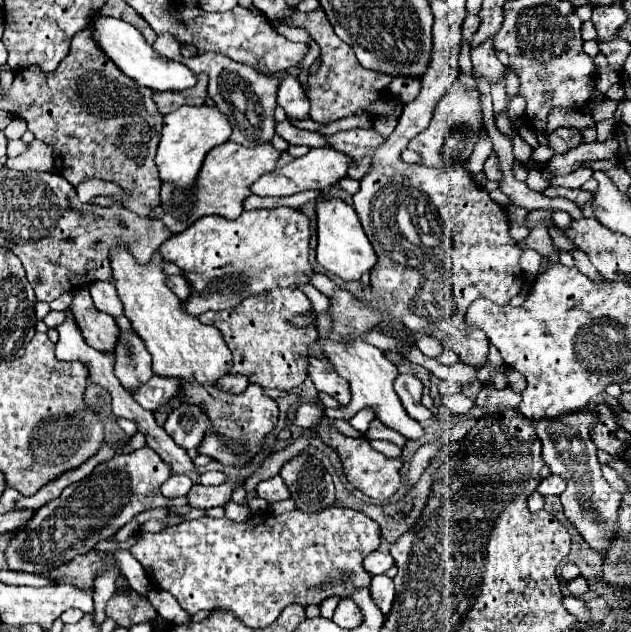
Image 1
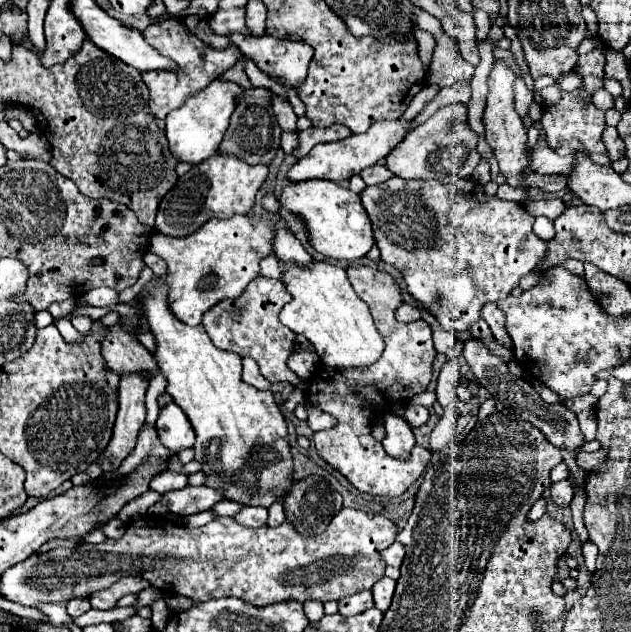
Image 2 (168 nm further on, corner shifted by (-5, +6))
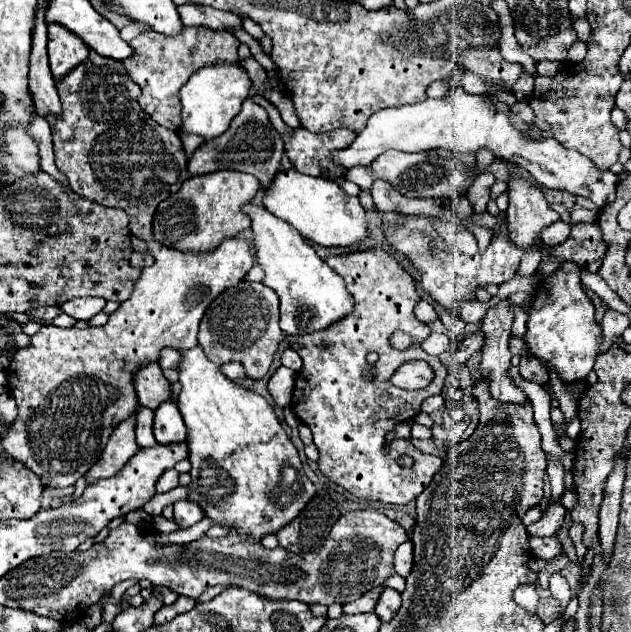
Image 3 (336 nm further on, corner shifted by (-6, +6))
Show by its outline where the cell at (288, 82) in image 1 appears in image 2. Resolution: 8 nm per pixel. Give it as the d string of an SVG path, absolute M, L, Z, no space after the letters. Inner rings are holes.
M230 35L230 41L242 51L242 55L250 57L256 63L256 67L274 81L288 85L292 89L298 89L300 83L306 79L306 69L312 59L312 47L308 43L302 43L302 41L294 43L294 41L286 41L286 39L276 39L270 35L262 35L262 37Z

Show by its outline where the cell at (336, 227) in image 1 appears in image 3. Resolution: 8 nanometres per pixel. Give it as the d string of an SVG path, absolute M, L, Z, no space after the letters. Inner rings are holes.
M295 169L279 171L271 185L265 189L263 205L273 215L287 219L305 239L323 247L347 247L365 239L367 223L365 209L359 197L349 197L335 181L303 175Z

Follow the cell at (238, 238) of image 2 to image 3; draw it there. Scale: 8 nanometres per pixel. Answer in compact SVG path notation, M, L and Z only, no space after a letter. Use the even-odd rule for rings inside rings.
M241 237L225 239L209 253L171 251L155 241L149 241L147 245L155 263L149 269L141 269L141 277L137 279L131 297L109 315L103 327L59 329L55 325L43 325L31 337L29 345L15 353L7 369L9 391L17 401L19 415L3 439L3 447L13 459L39 475L47 487L71 487L89 471L91 465L95 465L109 435L119 423L131 417L139 405L133 385L135 373L149 363L157 363L161 349L165 347L177 351L195 347L197 327L209 303L227 287L237 285L255 263L253 247Z

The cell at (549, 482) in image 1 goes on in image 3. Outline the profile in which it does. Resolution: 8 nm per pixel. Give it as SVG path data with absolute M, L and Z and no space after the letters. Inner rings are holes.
M561 503L549 505L547 511L543 513L543 517L537 523L527 527L529 535L533 535L533 537L553 537L553 535L557 535L557 531L561 529L561 523L565 519L565 513L567 511Z

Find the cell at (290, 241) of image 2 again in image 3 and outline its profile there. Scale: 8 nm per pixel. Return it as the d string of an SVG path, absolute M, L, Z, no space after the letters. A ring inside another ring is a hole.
M247 99L243 103L241 113L231 121L229 129L223 135L203 143L191 155L189 173L191 175L205 175L205 173L221 171L221 169L253 173L259 179L261 187L265 189L279 171L281 155L283 155L283 141L281 141L281 135L271 127L271 123L267 119L267 111L263 111L263 107L259 107L259 105L251 103L251 99Z

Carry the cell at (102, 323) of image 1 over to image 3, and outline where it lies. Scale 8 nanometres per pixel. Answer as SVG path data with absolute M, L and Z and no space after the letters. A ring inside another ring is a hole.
M147 365L139 369L135 377L135 387L137 387L137 397L139 405L157 409L161 403L171 399L171 383L163 377L159 365Z

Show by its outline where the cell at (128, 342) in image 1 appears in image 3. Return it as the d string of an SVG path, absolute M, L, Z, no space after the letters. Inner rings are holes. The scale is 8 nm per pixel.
M135 415L127 421L123 421L111 439L107 441L107 447L103 449L103 455L99 461L85 473L87 483L95 483L105 477L113 477L135 453L139 445L135 443Z

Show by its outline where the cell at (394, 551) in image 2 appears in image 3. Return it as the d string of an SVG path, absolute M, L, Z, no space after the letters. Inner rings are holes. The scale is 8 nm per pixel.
M407 541L395 551L395 571L401 577L407 577L413 567L413 543Z

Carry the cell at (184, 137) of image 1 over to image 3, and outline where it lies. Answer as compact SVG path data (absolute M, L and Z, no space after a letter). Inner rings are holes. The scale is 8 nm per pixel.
M215 63L209 67L201 67L191 79L181 87L181 103L183 103L183 133L195 133L205 139L215 139L227 131L231 119L241 111L243 101L249 97L251 79L247 71L239 63Z

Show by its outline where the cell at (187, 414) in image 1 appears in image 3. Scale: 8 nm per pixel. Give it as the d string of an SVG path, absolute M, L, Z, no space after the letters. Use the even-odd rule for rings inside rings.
M173 401L163 403L155 411L153 433L155 433L157 443L163 443L163 445L179 443L179 441L187 439L187 427L185 427L183 417L181 417L181 413Z

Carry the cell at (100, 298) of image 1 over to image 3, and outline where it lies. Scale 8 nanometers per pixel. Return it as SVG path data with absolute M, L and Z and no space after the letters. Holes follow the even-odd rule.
M77 297L77 299L71 299L71 301L63 303L59 309L61 309L63 313L67 313L69 317L77 319L77 321L89 321L89 319L95 317L103 307L105 307L105 299Z

